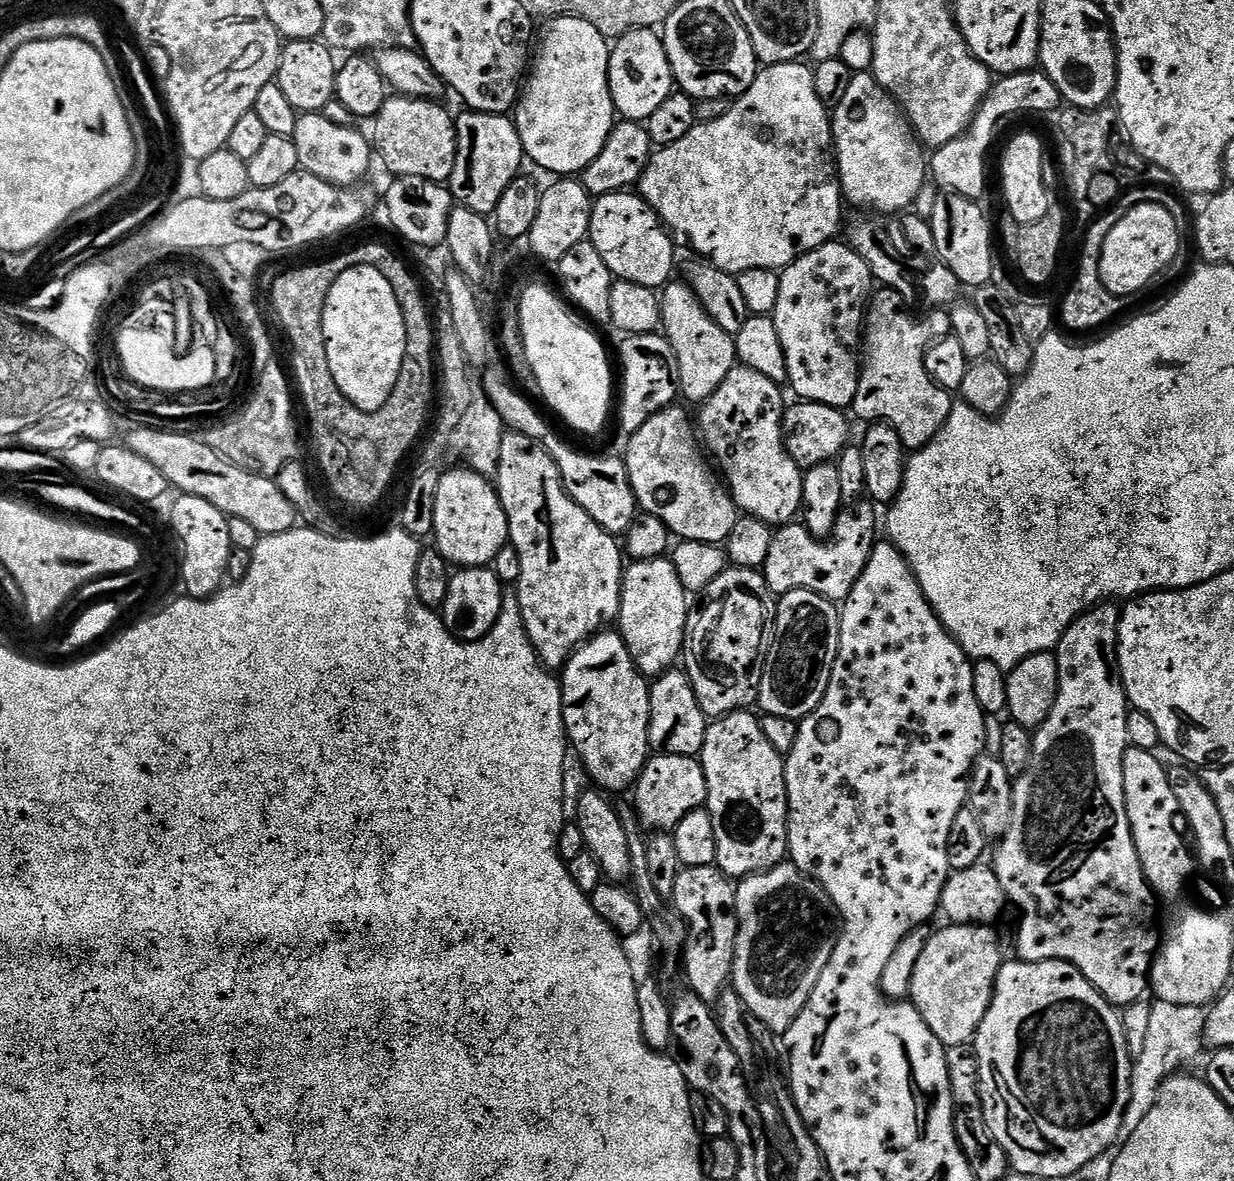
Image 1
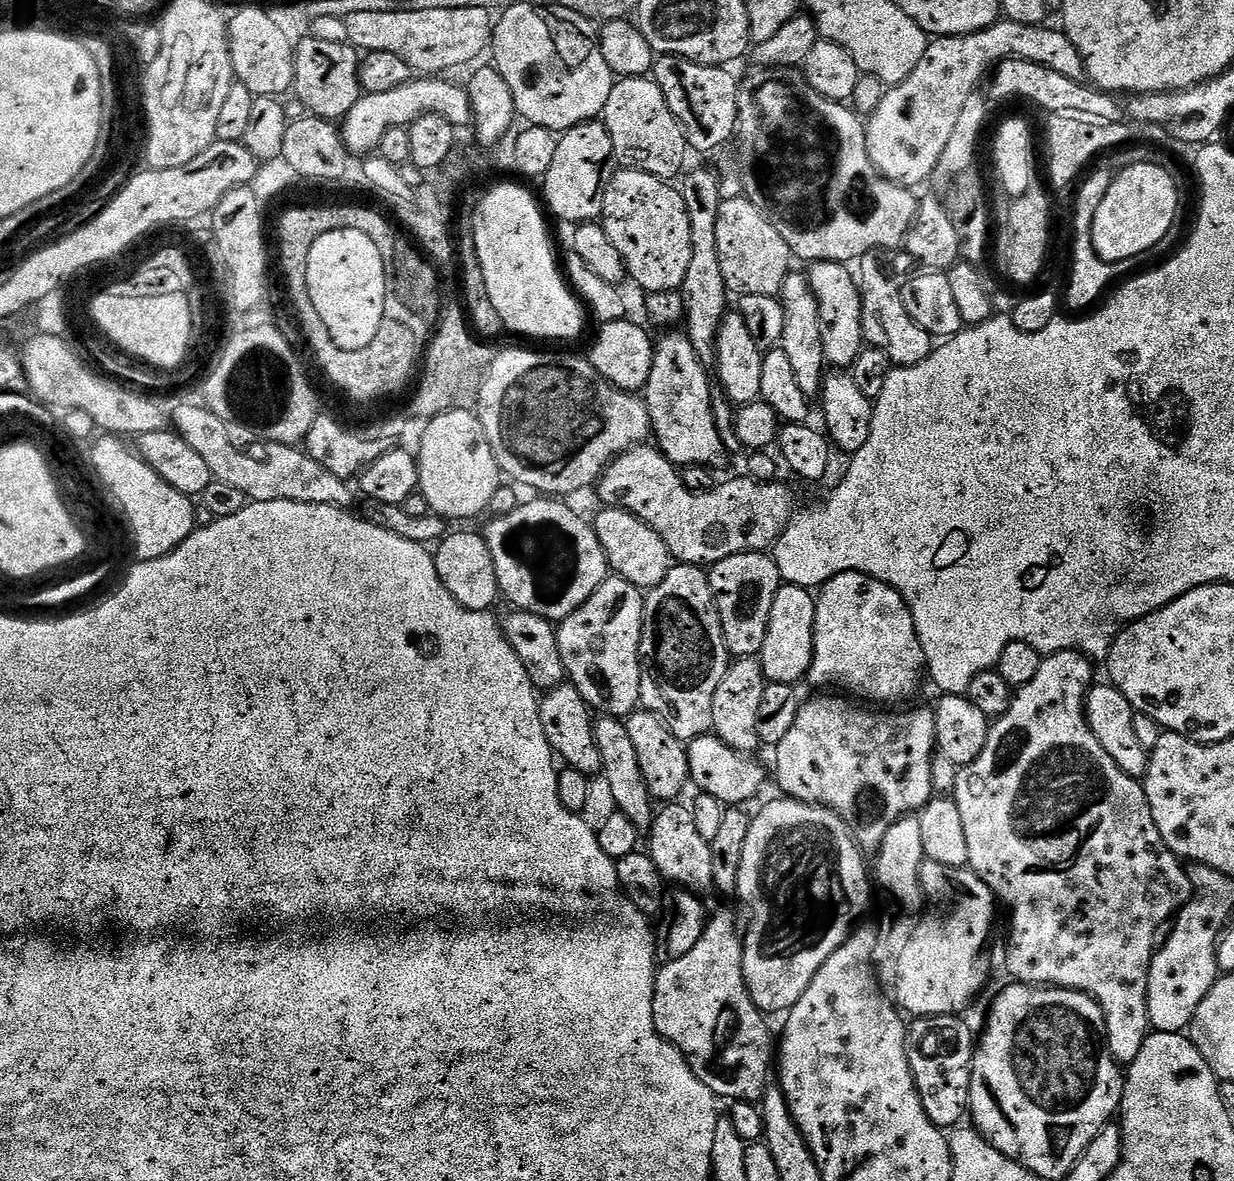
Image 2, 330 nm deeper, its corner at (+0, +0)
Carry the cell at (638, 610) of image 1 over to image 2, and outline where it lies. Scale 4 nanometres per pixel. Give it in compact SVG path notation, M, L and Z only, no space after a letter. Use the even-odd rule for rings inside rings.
M601 507L601 512L594 519L596 537L602 542L602 550L608 559L609 569L615 575L626 578L636 588L650 590L666 578L670 567L670 557L666 542L658 538L658 534L646 522L642 522L625 508Z

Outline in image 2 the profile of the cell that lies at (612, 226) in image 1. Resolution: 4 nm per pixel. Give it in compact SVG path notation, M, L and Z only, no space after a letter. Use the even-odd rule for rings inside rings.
M633 168L613 171L604 186L602 223L610 242L622 254L630 280L645 288L645 293L683 289L686 269L690 266L690 214L686 214L686 202L680 197L679 187Z

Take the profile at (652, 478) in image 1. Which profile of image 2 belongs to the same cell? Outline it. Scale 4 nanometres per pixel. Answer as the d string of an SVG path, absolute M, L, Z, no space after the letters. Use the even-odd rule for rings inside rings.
M667 331L655 343L650 378L643 390L650 427L656 446L672 464L683 468L690 465L713 466L724 450L724 443L713 417L707 367L697 357L687 333Z

